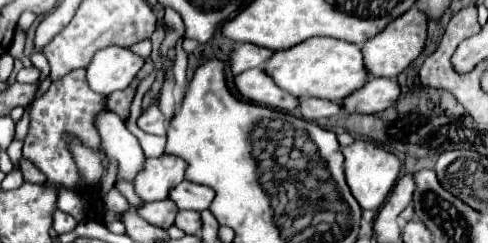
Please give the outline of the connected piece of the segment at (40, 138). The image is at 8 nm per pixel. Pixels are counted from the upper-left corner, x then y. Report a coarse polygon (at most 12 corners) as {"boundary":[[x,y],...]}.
{"boundary":[[85,70],[29,106],[23,158],[77,186],[65,134],[99,146],[101,112]]}

